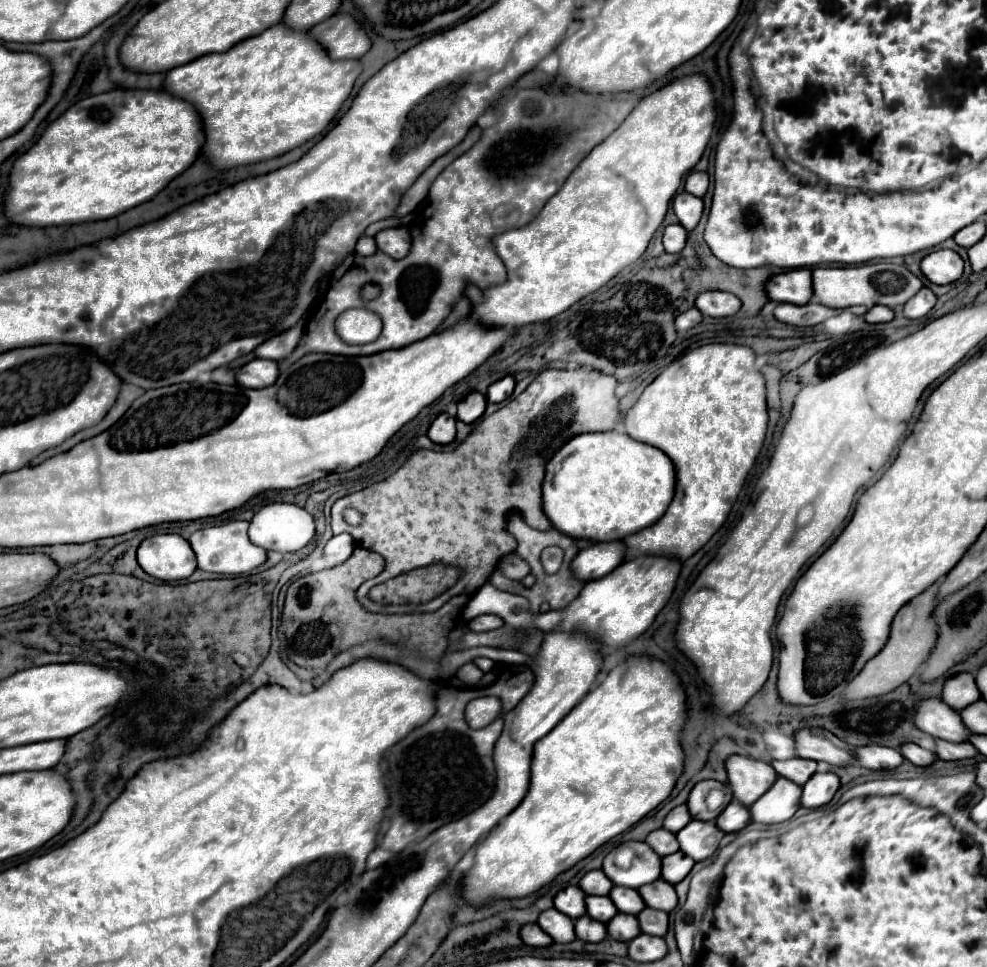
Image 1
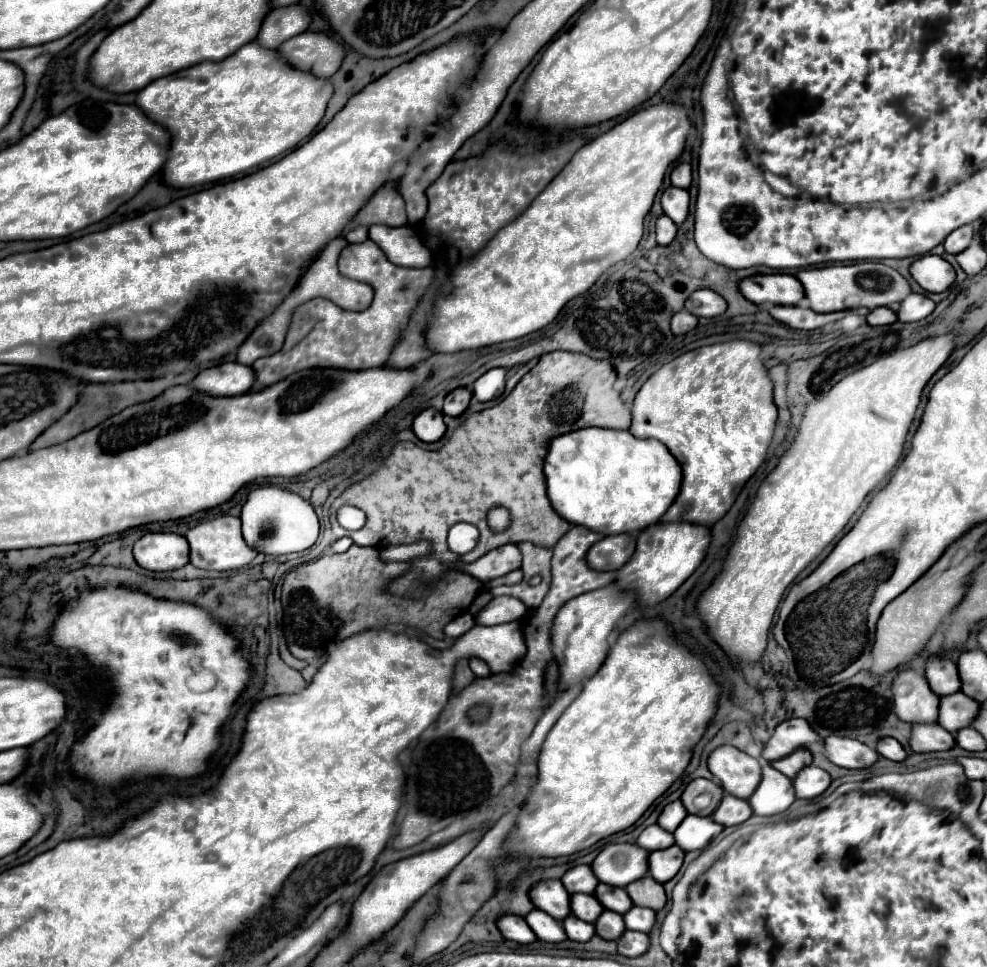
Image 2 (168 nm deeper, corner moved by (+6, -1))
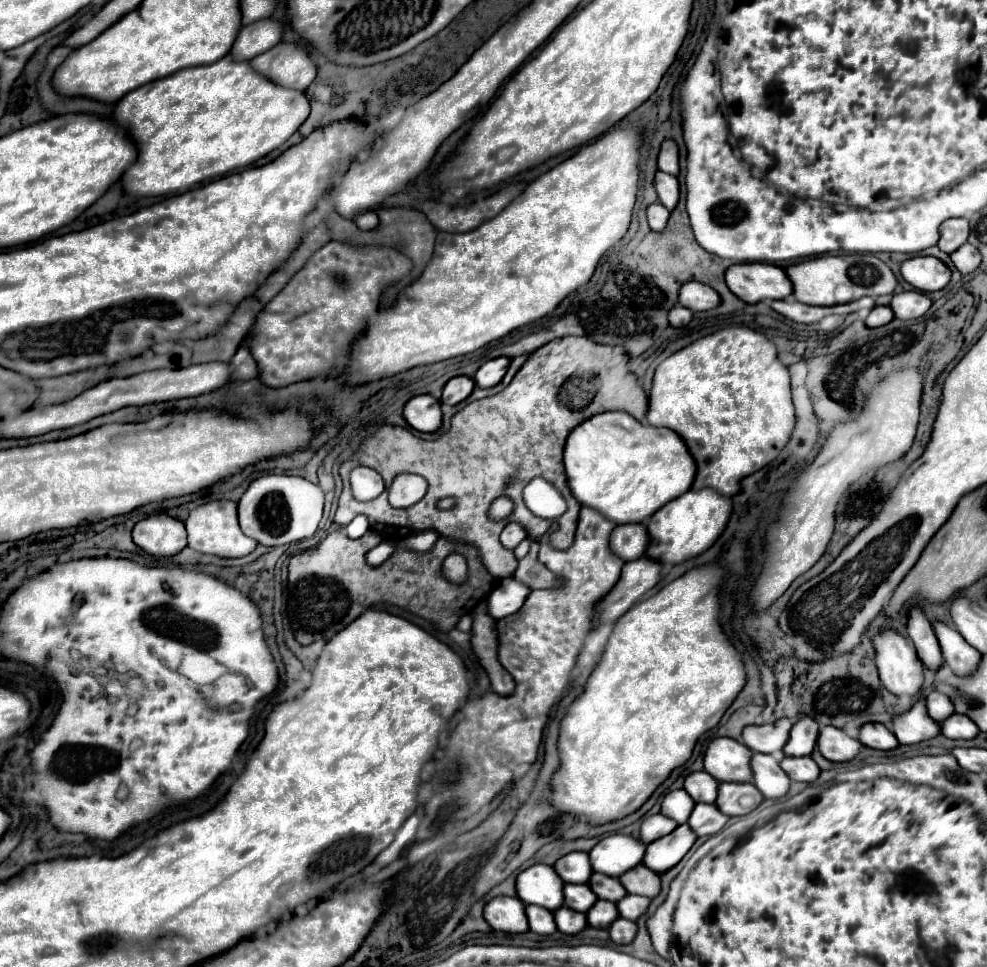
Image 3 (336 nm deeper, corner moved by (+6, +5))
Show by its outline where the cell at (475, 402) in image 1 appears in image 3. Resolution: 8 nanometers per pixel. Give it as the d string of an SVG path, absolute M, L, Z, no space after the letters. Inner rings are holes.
M457 376L457 378L451 378L445 388L443 388L443 396L441 396L441 402L443 404L449 404L449 406L455 406L459 402L463 402L471 390L473 390L475 382L467 376Z

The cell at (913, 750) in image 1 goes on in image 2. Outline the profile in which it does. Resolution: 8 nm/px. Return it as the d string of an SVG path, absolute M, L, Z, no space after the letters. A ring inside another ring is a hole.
M879 738L877 740L877 752L883 756L883 758L889 758L889 760L895 760L895 762L901 762L907 758L907 752L903 750L903 746L895 740L895 738Z

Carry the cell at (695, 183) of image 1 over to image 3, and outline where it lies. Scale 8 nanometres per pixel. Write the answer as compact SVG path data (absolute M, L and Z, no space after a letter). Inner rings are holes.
M665 140L659 152L659 170L679 176L679 148L673 140Z

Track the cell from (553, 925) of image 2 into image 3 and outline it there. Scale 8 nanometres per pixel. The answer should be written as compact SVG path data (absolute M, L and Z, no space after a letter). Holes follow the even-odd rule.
M525 906L525 914L529 918L529 928L535 934L541 936L549 936L553 932L557 932L555 928L555 918L547 908L539 908L539 906Z

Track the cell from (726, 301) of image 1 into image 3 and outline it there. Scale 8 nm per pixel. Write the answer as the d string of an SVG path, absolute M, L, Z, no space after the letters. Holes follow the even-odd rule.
M687 282L679 290L679 304L693 312L717 308L719 302L721 302L719 294L711 286L701 282Z

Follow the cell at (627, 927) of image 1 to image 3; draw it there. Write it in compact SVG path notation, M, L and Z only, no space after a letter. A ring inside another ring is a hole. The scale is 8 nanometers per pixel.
M597 900L593 904L593 908L587 912L587 922L593 928L609 928L611 922L615 922L617 918L619 918L617 906L607 900Z

